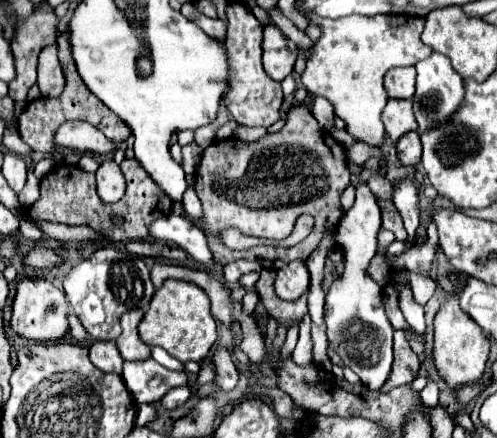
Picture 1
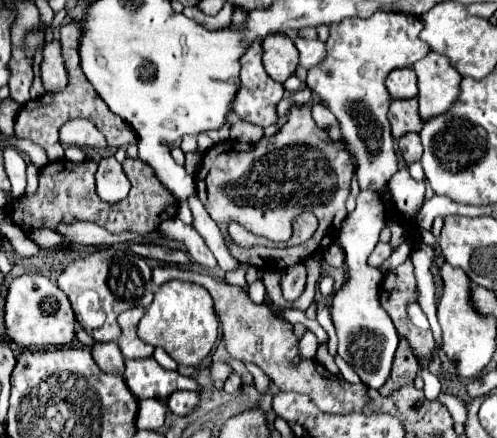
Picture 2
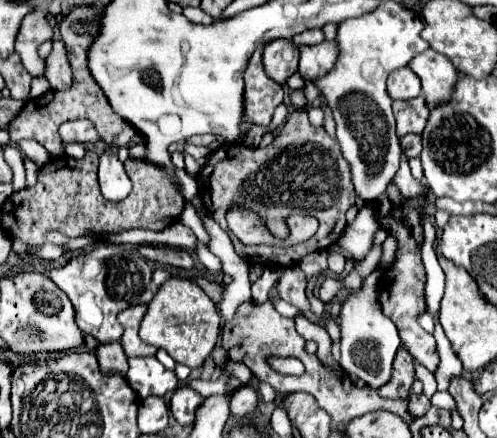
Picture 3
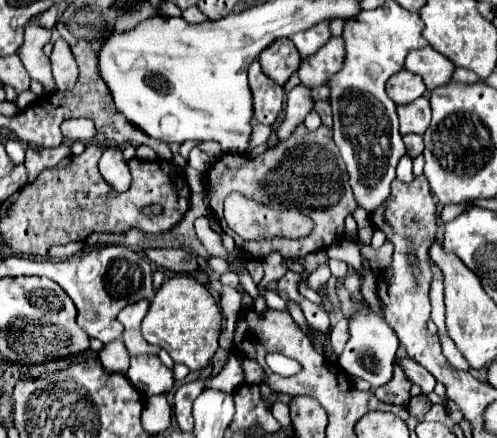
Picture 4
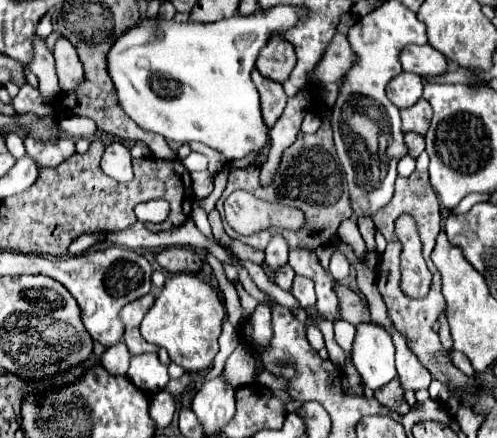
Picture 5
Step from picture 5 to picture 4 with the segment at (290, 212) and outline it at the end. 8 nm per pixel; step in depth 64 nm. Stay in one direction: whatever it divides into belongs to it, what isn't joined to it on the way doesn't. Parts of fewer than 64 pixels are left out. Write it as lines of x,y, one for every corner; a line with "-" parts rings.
234,192
224,200
224,218
226,218
228,226
244,240
262,240
262,238
274,238
274,236
300,238
300,236
306,236
314,224
306,214
302,214
298,210
268,208
266,204
260,204
256,200
248,200
246,196
240,196
240,192

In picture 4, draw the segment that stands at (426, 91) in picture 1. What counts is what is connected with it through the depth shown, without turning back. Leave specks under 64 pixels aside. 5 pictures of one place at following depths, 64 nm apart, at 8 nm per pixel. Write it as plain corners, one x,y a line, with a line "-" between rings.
430,46
408,52
404,68
422,76
428,90
448,84
452,78
452,72
454,72
454,64
440,52
432,50

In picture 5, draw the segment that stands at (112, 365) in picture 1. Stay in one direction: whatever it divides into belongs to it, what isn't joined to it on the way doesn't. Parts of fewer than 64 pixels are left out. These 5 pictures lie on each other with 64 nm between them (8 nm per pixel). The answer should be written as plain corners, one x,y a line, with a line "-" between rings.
118,342
116,346
110,346
102,354
102,366
112,374
112,376
126,376
128,366
130,366
130,352
124,342

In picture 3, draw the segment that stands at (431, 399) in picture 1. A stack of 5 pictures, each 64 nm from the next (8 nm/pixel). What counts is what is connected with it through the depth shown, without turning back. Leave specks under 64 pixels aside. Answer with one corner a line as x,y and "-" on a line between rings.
420,364
414,366
414,374
416,374
416,380
422,382
424,394
426,396
432,396
436,392
436,378
434,378
434,374
430,370
426,370
424,366
420,366

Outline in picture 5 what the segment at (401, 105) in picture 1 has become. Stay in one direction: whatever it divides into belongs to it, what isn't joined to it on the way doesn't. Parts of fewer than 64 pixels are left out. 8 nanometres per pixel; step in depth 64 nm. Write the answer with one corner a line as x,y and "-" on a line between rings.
420,98
412,108
404,108
400,110
402,114
402,132
418,132
418,134
426,134
426,130
430,128
430,120
432,120
432,106

